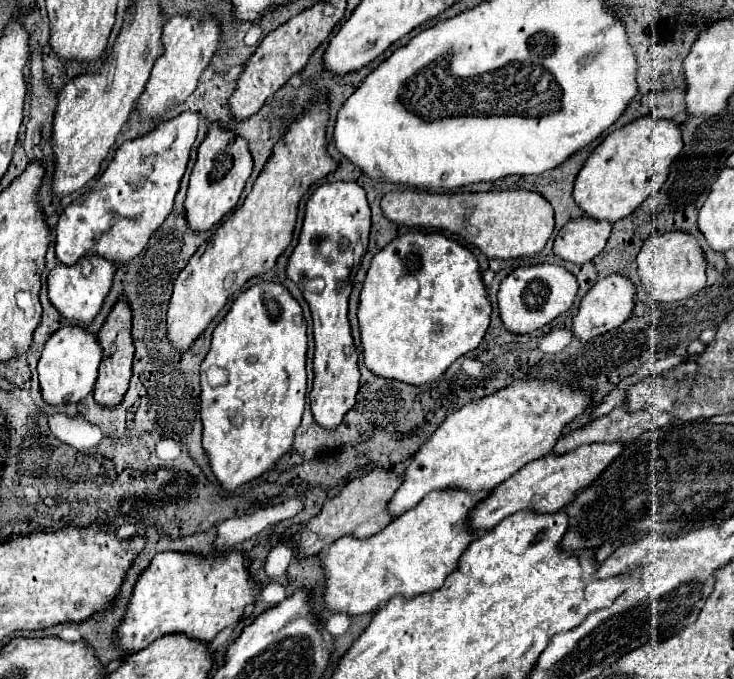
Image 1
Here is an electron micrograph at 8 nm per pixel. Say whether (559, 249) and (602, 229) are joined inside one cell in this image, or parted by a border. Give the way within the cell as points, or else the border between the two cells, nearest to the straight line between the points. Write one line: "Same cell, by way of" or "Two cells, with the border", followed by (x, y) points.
Same cell, by way of (560, 249), (573, 238)

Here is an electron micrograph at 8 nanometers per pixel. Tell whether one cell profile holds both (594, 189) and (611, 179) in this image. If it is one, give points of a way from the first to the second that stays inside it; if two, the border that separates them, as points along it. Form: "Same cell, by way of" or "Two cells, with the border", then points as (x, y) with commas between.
Same cell, by way of (595, 190)

